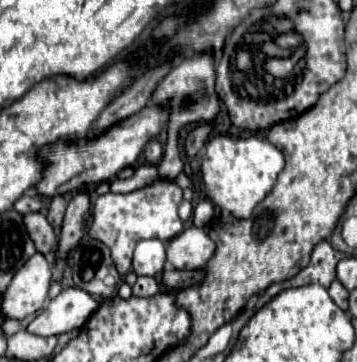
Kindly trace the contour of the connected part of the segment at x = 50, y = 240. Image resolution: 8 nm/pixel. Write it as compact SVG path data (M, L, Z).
M42 212L24 214L24 224L40 254L48 254L56 246L56 234Z

